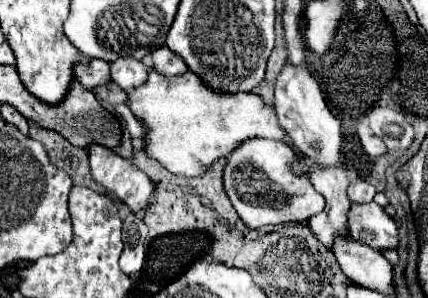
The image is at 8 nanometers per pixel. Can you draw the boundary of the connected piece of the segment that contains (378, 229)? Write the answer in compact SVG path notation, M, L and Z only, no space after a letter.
M350 205L348 215L348 233L354 239L368 243L374 249L396 249L398 245L398 227L392 217L384 213L380 205Z

